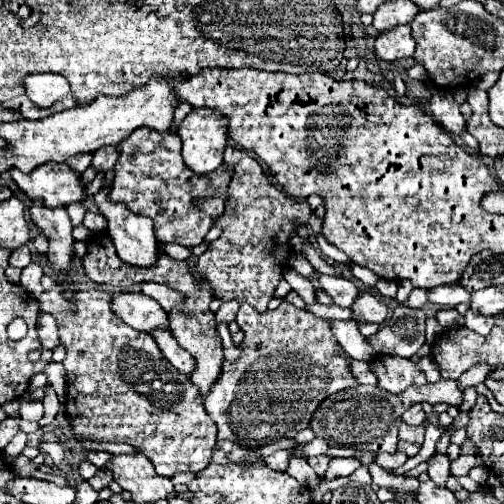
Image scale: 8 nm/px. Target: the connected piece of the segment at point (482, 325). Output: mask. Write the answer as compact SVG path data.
M469 309L467 315L465 315L465 327L473 329L473 331L479 333L479 335L489 335L489 331L491 331L493 325L495 325L493 317L485 317L485 315L475 313L475 311L471 311L471 309Z

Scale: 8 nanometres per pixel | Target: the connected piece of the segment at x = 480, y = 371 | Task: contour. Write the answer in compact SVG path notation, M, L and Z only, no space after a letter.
M477 363L471 367L471 371L467 371L459 381L461 381L461 389L469 389L475 387L479 383L485 381L485 377L491 373L491 367L487 363Z

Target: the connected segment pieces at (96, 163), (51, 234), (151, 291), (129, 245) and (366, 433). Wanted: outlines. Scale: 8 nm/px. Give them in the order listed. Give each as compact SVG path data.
M117 147L115 149L99 149L99 153L93 153L91 167L97 171L109 171L117 163L117 157L119 157Z
M33 201L31 209L31 221L39 227L39 231L49 241L49 253L47 259L53 263L55 269L65 271L69 263L75 259L71 253L73 237L71 237L71 221L65 209L49 209L43 201Z
M145 283L141 287L141 293L155 299L167 313L169 313L169 309L175 307L175 303L181 301L181 297L173 289L167 289L165 285L159 285L159 283Z
M111 183L105 185L93 199L95 205L99 207L99 213L109 221L109 235L117 247L117 255L131 265L139 265L139 267L151 267L157 261L157 239L153 235L153 221L149 217L143 217L139 213L133 213L131 209L127 209L127 205L121 203L113 203L109 199L109 191L111 191Z
M441 379L437 383L425 383L421 387L411 385L403 393L387 393L385 389L377 385L353 385L347 387L331 399L323 399L321 405L315 409L311 417L311 431L315 437L321 437L327 441L329 447L349 447L355 451L385 451L395 453L397 451L397 429L401 425L401 415L415 403L449 403L459 407L463 399L463 391L457 387L457 381Z

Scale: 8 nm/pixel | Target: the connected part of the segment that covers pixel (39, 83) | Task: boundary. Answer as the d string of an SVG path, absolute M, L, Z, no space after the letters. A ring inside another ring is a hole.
M29 75L23 79L25 95L37 105L37 107L51 107L61 97L69 95L67 79L59 75Z

